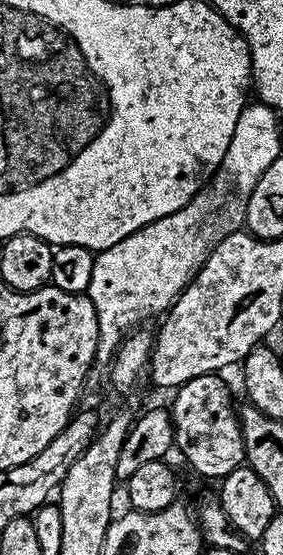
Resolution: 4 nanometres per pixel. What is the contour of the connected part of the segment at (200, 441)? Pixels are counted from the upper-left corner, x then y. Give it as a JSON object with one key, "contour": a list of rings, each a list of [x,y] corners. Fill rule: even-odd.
{"contour":[[[217,373],[199,375],[187,383],[183,383],[172,394],[171,416],[173,418],[173,440],[176,452],[185,456],[185,461],[201,477],[214,477],[220,479],[231,475],[231,471],[242,468],[246,464],[245,444],[243,443],[243,431],[241,430],[241,418],[238,410],[233,409],[233,397],[225,386],[224,376]]]}

